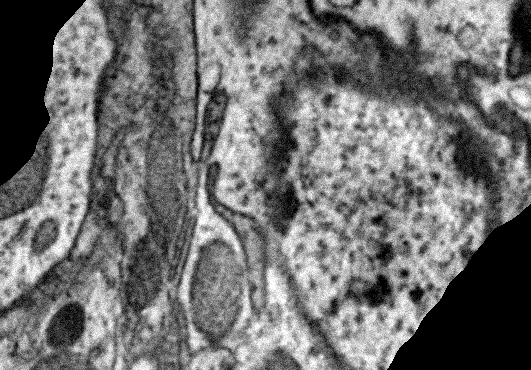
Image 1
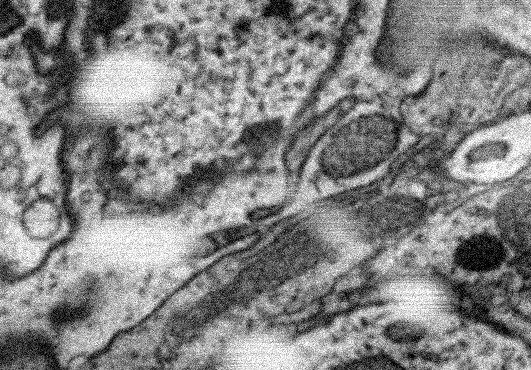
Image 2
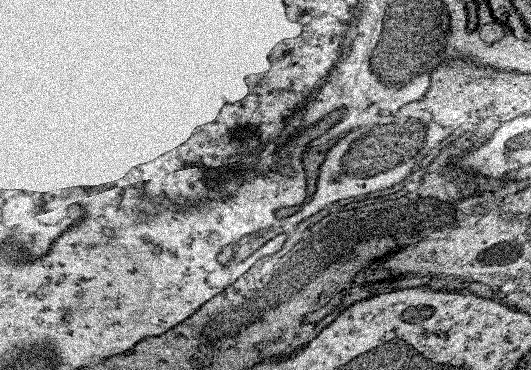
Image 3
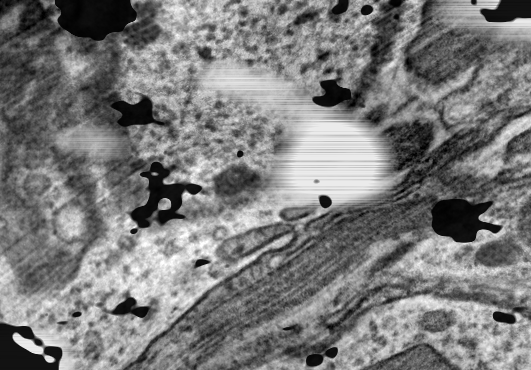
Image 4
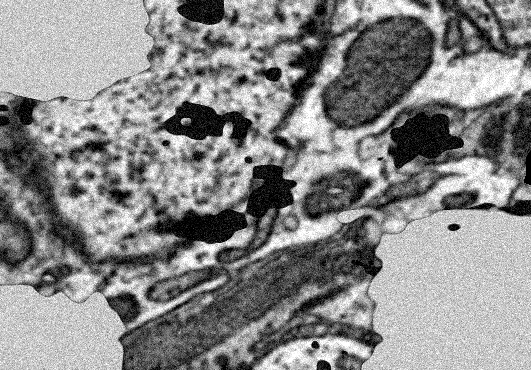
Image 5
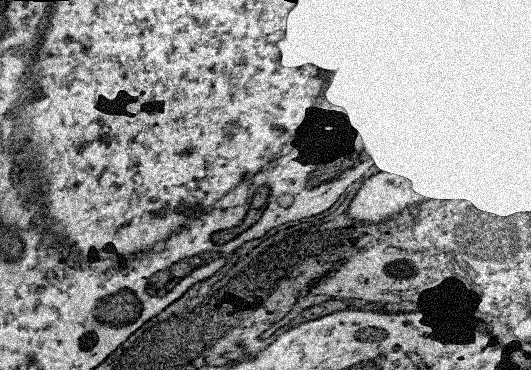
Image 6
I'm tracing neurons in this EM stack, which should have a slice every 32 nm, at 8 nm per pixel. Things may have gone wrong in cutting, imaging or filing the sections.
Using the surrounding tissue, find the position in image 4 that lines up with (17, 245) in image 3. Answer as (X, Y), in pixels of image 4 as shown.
(45, 269)

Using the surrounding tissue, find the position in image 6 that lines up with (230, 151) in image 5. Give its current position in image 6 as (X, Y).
(220, 146)

